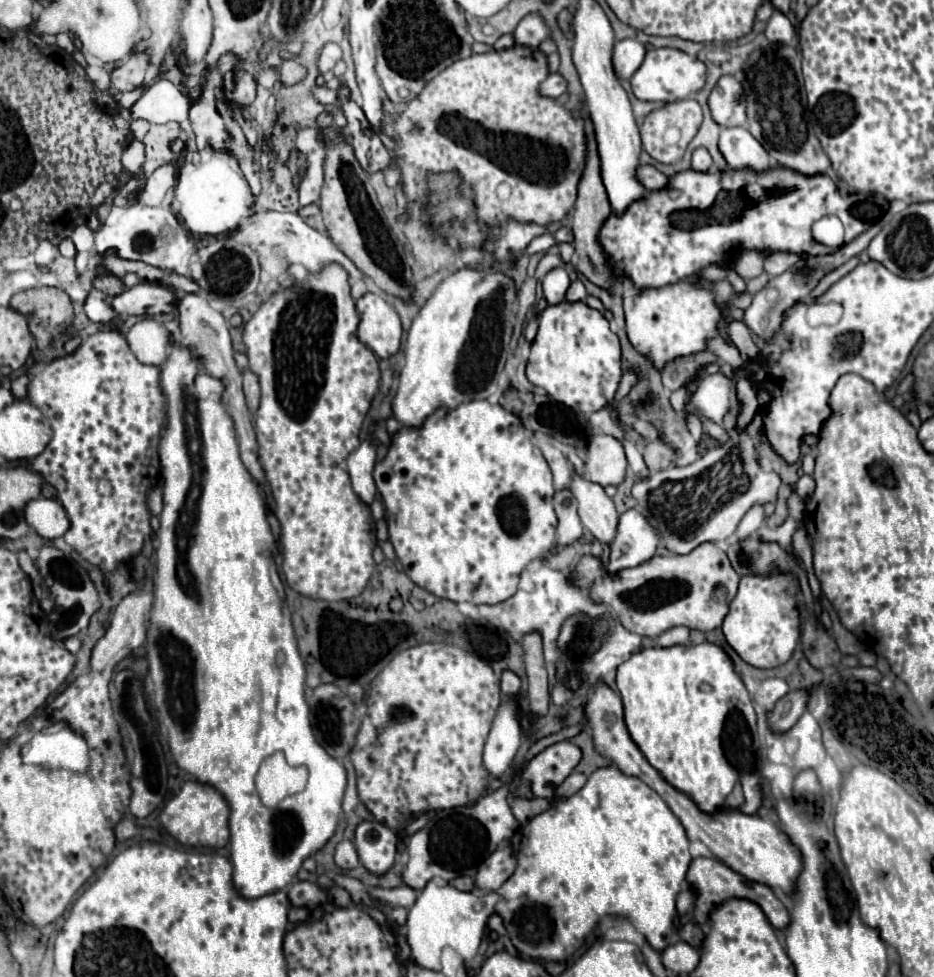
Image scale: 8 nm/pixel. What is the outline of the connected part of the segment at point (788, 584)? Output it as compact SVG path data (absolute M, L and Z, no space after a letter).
M772 573L768 577L742 577L740 579L738 593L736 593L734 601L730 603L730 613L726 615L724 625L722 625L722 633L724 633L726 641L728 641L728 645L748 665L752 665L752 667L778 667L778 665L782 665L782 663L786 663L790 659L792 651L796 649L798 635L800 635L796 593L798 593L798 583L790 573L788 575Z

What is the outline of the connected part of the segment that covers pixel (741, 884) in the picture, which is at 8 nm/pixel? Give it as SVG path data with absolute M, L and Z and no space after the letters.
M698 857L690 863L690 869L688 869L688 875L686 875L686 881L698 891L698 899L694 903L694 919L696 923L704 925L708 923L708 917L710 913L714 911L716 905L722 905L724 901L728 899L748 899L748 901L754 901L768 917L768 921L772 923L774 929L786 929L786 925L790 925L790 915L786 911L786 907L778 901L778 897L774 895L774 891L766 885L760 885L760 883L754 883L754 881L748 881L746 877L742 877L740 873L732 871L730 867L726 867L722 861L716 861L716 859L706 859L706 857Z

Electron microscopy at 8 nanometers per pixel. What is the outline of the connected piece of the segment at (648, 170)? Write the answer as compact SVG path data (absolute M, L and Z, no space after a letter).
M640 165L638 167L638 181L648 189L648 191L658 191L658 189L666 189L666 185L670 183L670 179L660 173L658 169L650 167L650 165Z

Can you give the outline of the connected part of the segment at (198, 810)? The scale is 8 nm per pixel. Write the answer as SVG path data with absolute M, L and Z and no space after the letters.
M186 781L180 793L172 797L164 807L164 811L160 813L160 823L180 843L202 845L202 847L224 847L230 839L228 817L230 817L230 807L226 805L226 799L212 785Z

